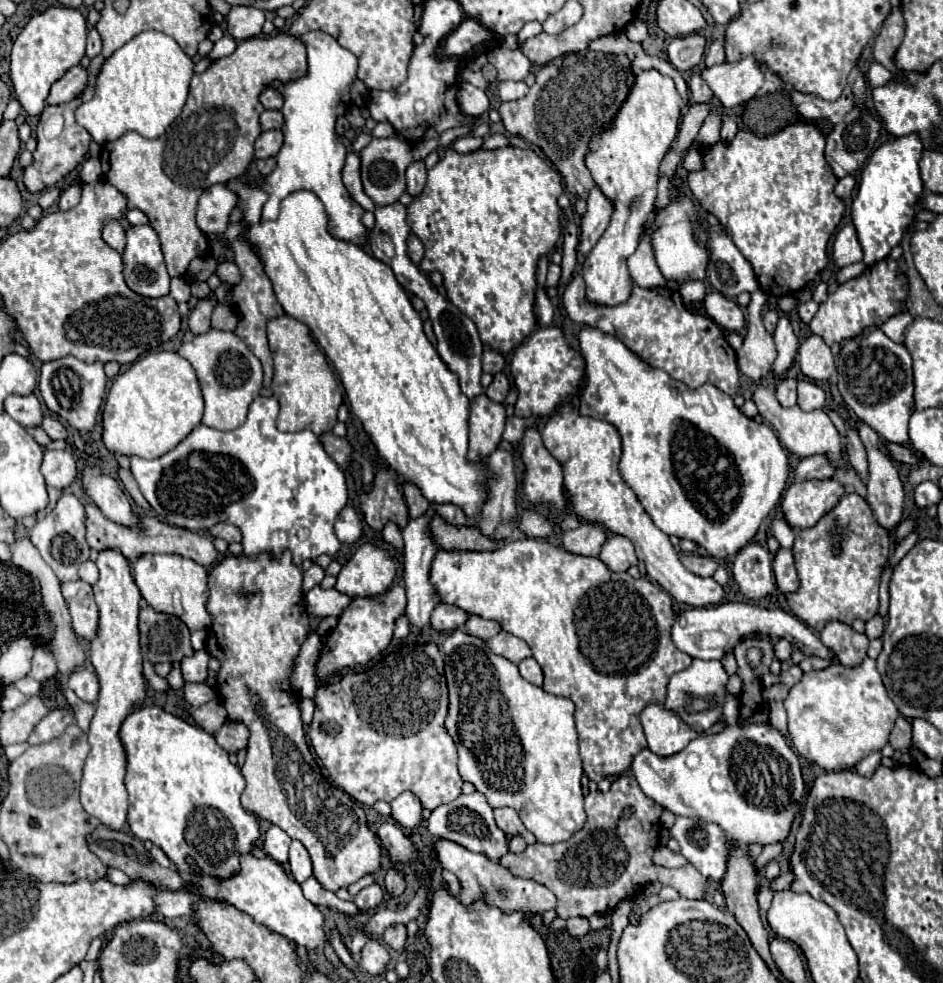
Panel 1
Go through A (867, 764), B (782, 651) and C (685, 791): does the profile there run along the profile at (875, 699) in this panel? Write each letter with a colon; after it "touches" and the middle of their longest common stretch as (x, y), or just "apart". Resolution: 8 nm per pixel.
A: touches (866, 755)
B: apart
C: touches (794, 748)

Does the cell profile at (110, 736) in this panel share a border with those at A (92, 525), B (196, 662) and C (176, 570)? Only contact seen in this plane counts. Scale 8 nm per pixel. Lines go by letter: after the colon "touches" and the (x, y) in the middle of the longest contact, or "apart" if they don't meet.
A: touches (118, 550)
B: apart
C: touches (134, 580)

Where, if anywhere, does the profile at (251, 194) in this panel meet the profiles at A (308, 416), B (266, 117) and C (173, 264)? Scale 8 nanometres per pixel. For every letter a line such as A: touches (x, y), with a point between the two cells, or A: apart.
A: touches (321, 349)
B: apart
C: touches (234, 177)

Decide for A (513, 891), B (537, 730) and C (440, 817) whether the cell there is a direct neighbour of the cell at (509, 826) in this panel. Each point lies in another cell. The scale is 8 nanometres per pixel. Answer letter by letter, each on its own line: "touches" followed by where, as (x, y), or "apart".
A: apart
B: touches (519, 819)
C: touches (498, 825)

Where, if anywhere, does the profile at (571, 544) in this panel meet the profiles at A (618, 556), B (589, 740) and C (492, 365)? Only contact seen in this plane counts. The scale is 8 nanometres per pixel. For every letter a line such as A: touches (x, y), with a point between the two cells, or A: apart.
A: touches (602, 545)
B: touches (577, 553)
C: apart

